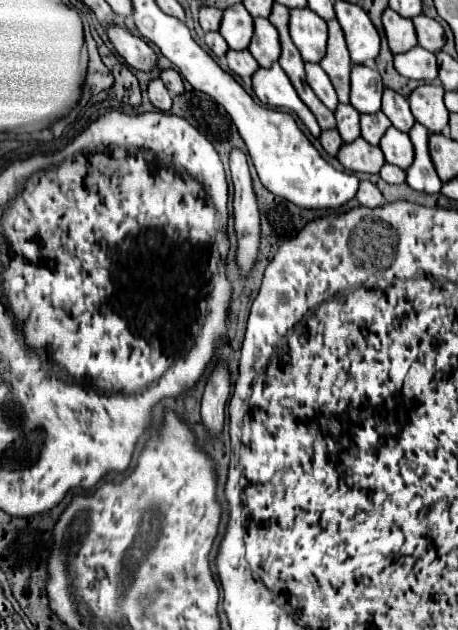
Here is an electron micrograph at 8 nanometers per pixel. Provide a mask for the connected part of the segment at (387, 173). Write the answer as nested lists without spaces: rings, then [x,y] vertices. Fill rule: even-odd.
[[[389,162],[381,166],[379,176],[381,176],[385,182],[389,182],[389,184],[403,184],[403,182],[405,182],[405,172],[403,172],[401,168],[389,164]]]

